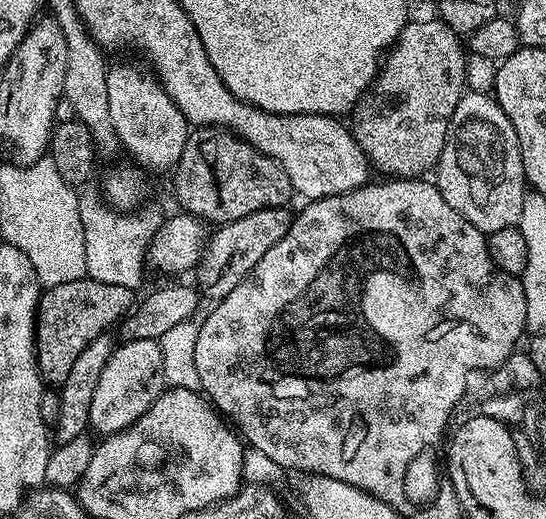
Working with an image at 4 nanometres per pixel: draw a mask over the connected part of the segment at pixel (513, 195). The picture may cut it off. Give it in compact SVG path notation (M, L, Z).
M464 92L451 116L447 128L447 142L439 156L437 172L439 172L437 184L445 203L449 203L453 211L469 219L469 223L473 223L478 230L489 234L504 230L505 227L518 226L519 216L523 210L525 178L521 151L517 143L517 131L513 131L513 123L509 123L509 115L501 111L501 107L495 102L491 93Z

